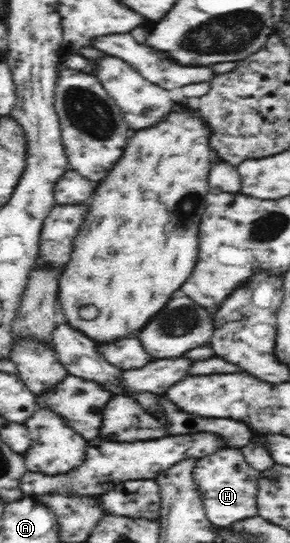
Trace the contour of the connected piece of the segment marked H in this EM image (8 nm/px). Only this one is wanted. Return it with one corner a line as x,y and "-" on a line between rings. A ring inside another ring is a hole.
224,448
216,454
204,456
194,466
194,481
202,494
208,520
216,527
229,527
231,524
258,516
258,480
260,472
254,470
242,456
238,448

